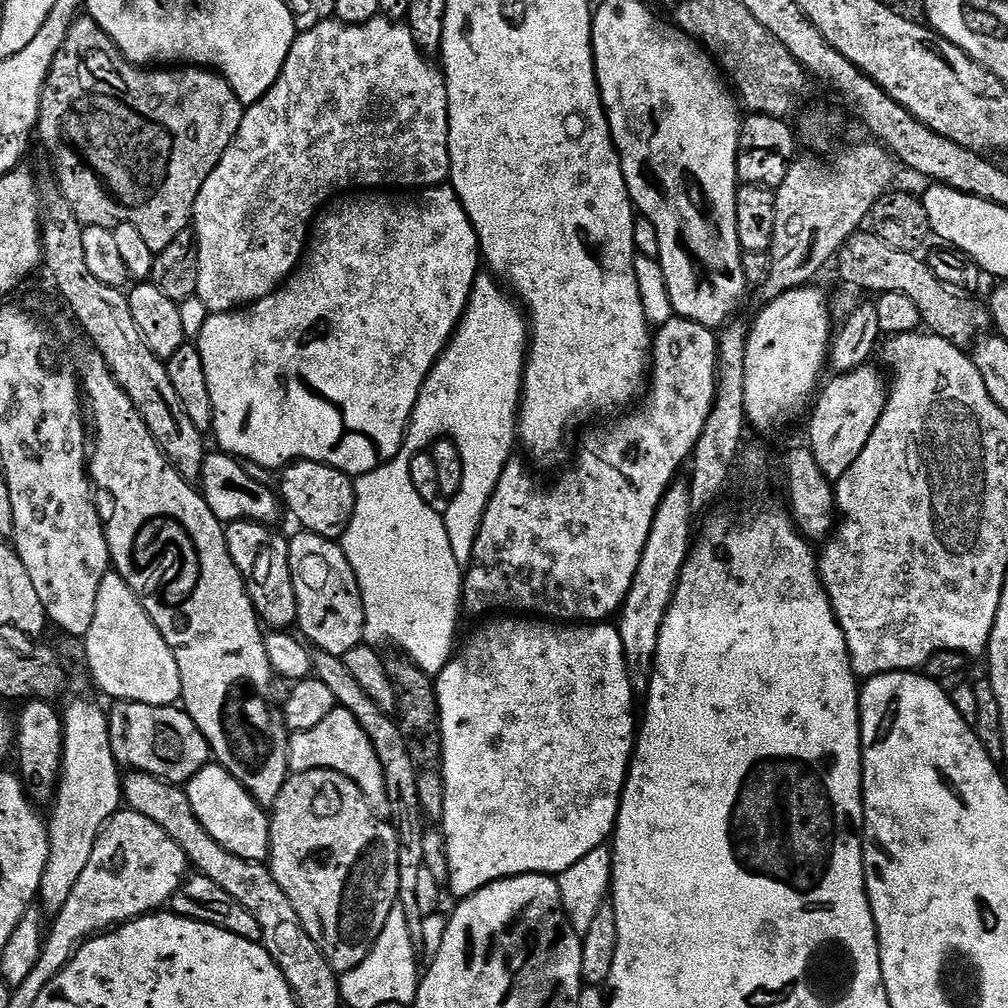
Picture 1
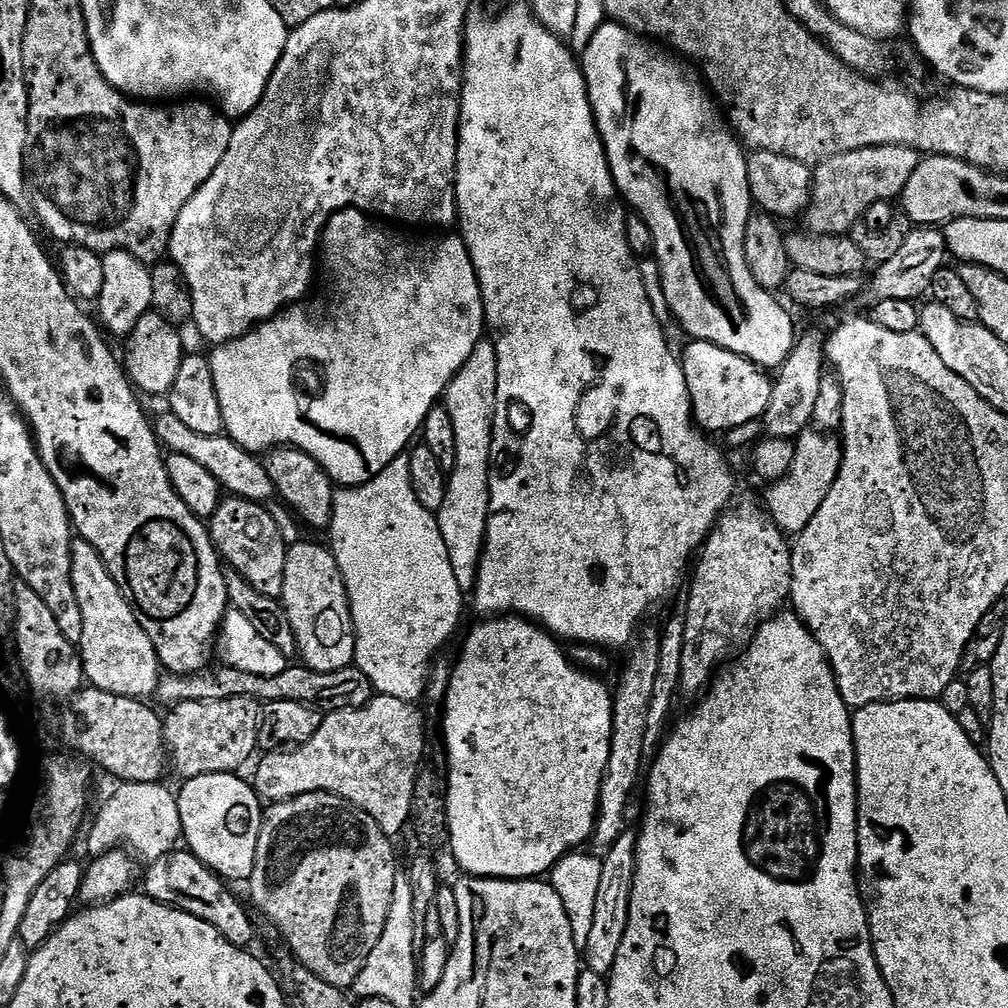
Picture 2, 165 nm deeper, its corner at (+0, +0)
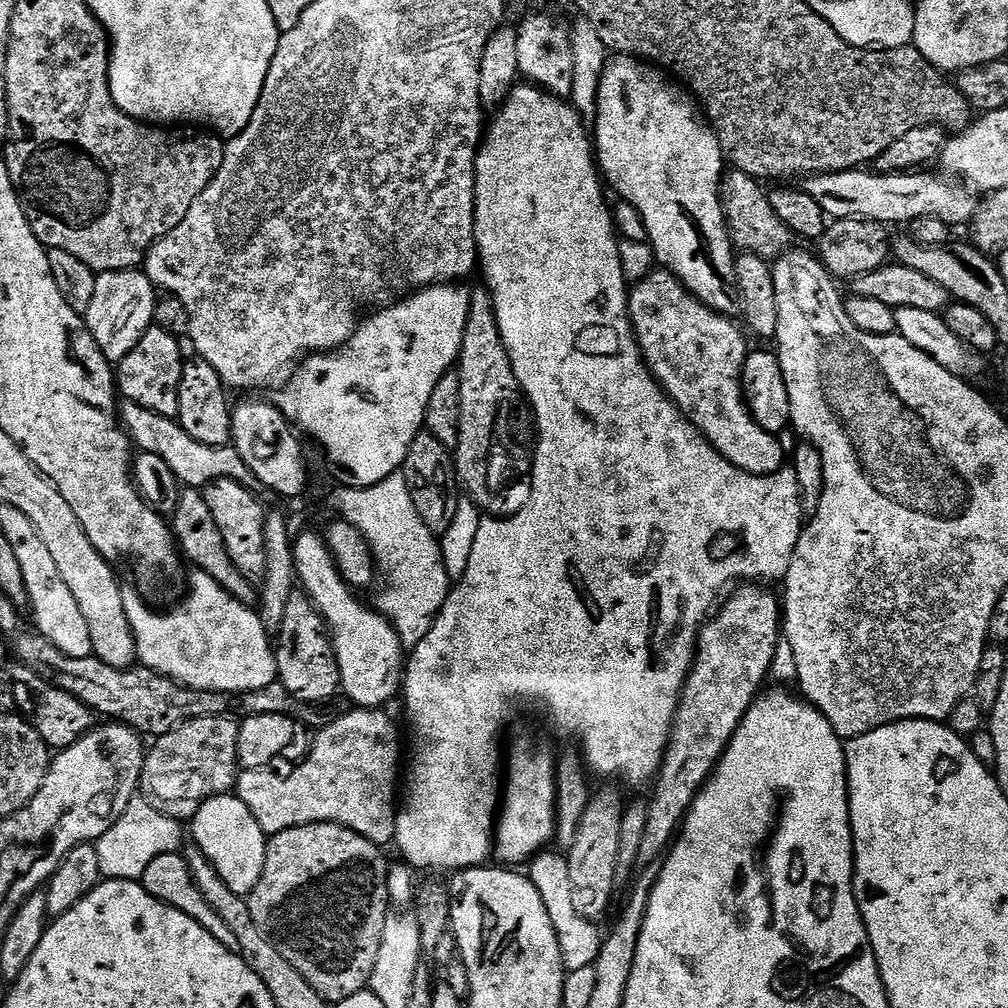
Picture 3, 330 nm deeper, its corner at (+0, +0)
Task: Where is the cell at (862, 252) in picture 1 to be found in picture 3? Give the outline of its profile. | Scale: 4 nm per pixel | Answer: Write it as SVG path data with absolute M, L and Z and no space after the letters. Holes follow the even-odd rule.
M735 170L727 173L722 185L724 215L728 217L728 231L732 233L732 242L737 249L753 252L756 256L775 258L783 256L793 247L793 232L781 222L778 214L774 214L774 206L770 206L768 192L761 181L750 174Z

